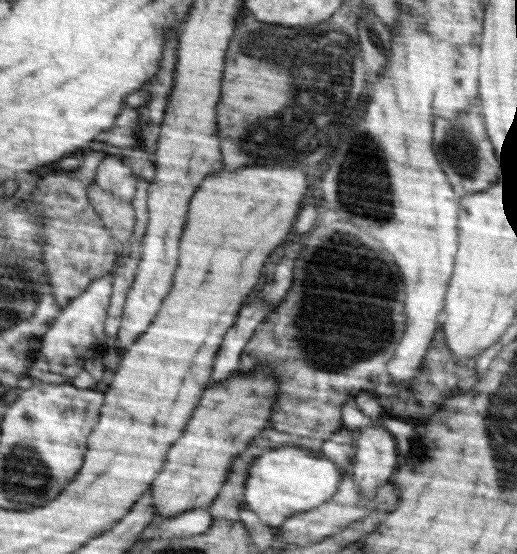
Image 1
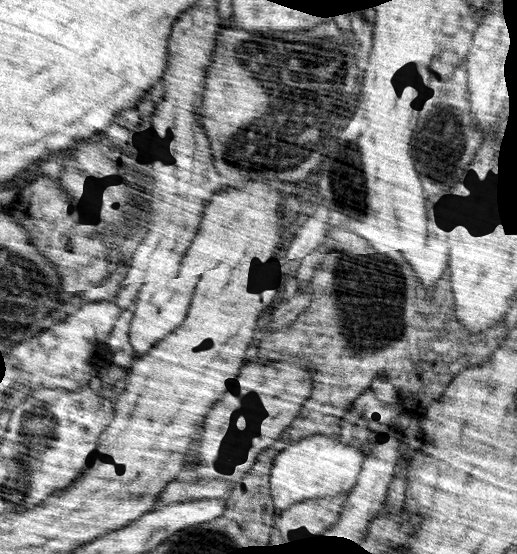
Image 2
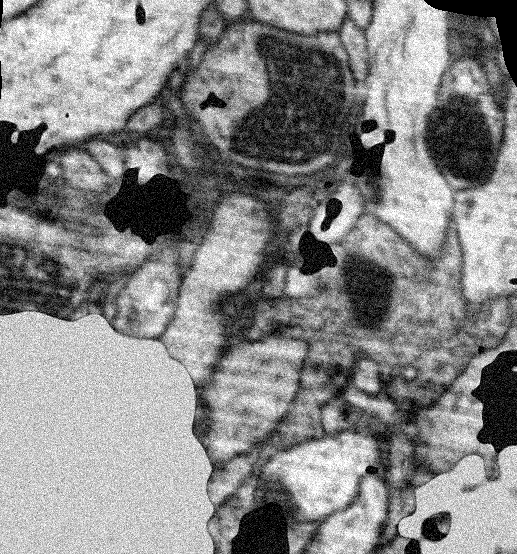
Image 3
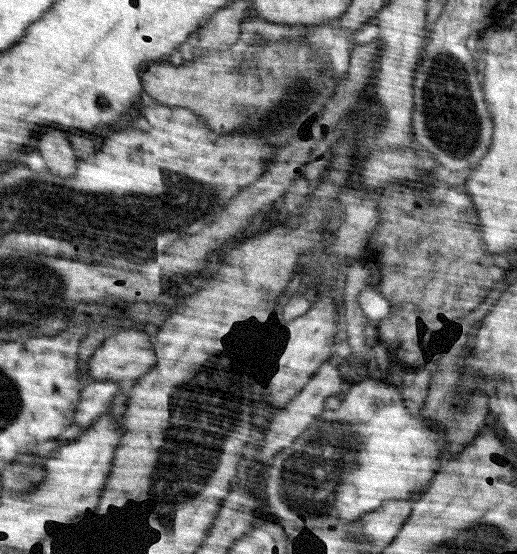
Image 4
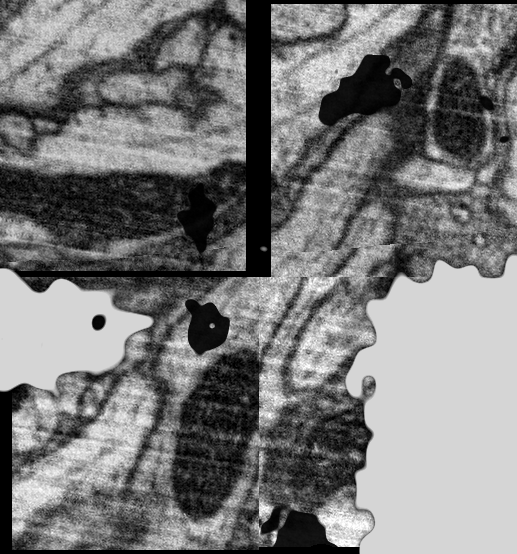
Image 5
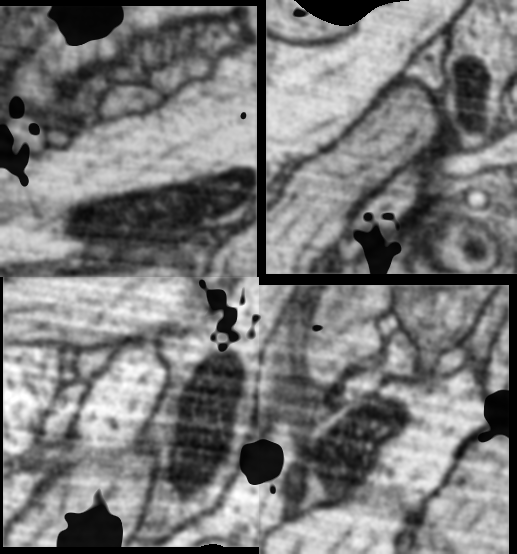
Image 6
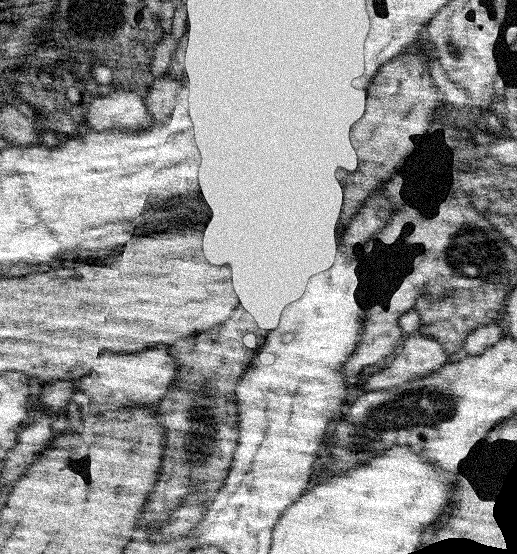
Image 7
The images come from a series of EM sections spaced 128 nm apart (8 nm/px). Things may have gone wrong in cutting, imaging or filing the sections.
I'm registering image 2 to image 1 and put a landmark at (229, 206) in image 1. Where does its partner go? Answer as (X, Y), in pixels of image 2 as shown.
(225, 218)

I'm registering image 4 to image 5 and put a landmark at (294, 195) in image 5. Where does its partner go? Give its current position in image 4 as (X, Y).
(294, 180)

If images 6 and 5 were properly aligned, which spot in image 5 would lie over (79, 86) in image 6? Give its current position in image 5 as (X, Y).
(58, 76)

